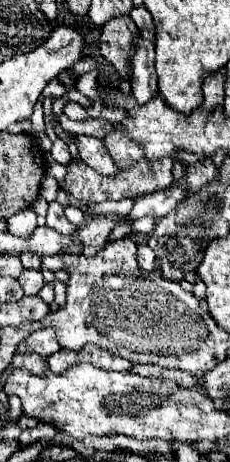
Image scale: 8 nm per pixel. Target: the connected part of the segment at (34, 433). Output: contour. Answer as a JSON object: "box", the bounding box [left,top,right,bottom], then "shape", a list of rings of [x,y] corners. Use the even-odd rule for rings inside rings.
{"box":[18,424,58,446],"shape":[[[38,424],[38,426],[34,426],[34,428],[24,430],[18,440],[20,440],[22,446],[28,446],[30,442],[36,442],[36,440],[42,440],[42,438],[52,438],[56,432],[58,432],[58,430],[56,430],[54,426],[50,426],[50,424]]]}

